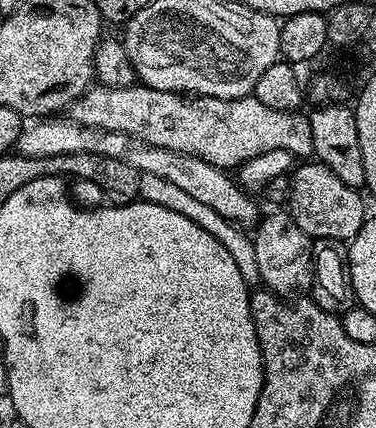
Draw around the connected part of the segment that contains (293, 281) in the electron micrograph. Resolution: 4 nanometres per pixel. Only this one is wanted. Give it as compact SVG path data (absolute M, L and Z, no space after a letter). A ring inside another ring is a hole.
M276 209L272 212L273 215L265 214L254 228L254 234L251 236L254 258L258 261L260 283L281 297L292 297L311 288L314 266L312 240L306 233L302 233L302 229L298 229L287 210Z

